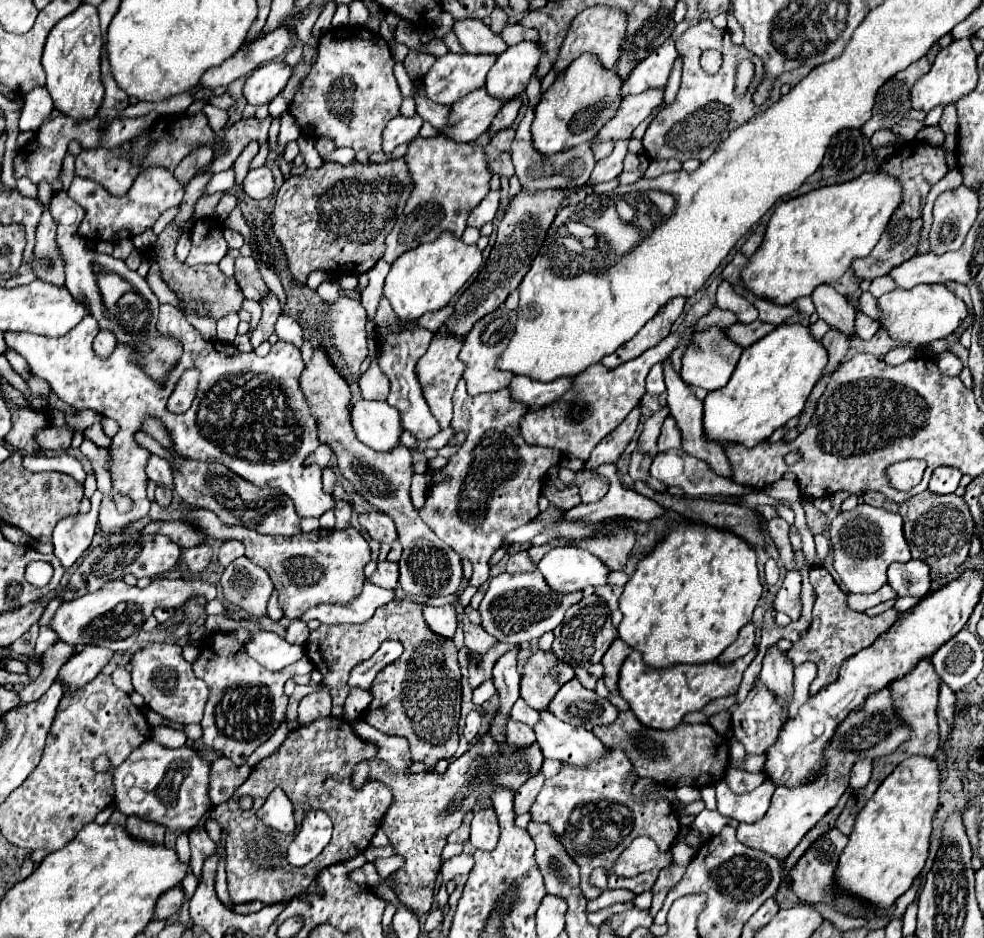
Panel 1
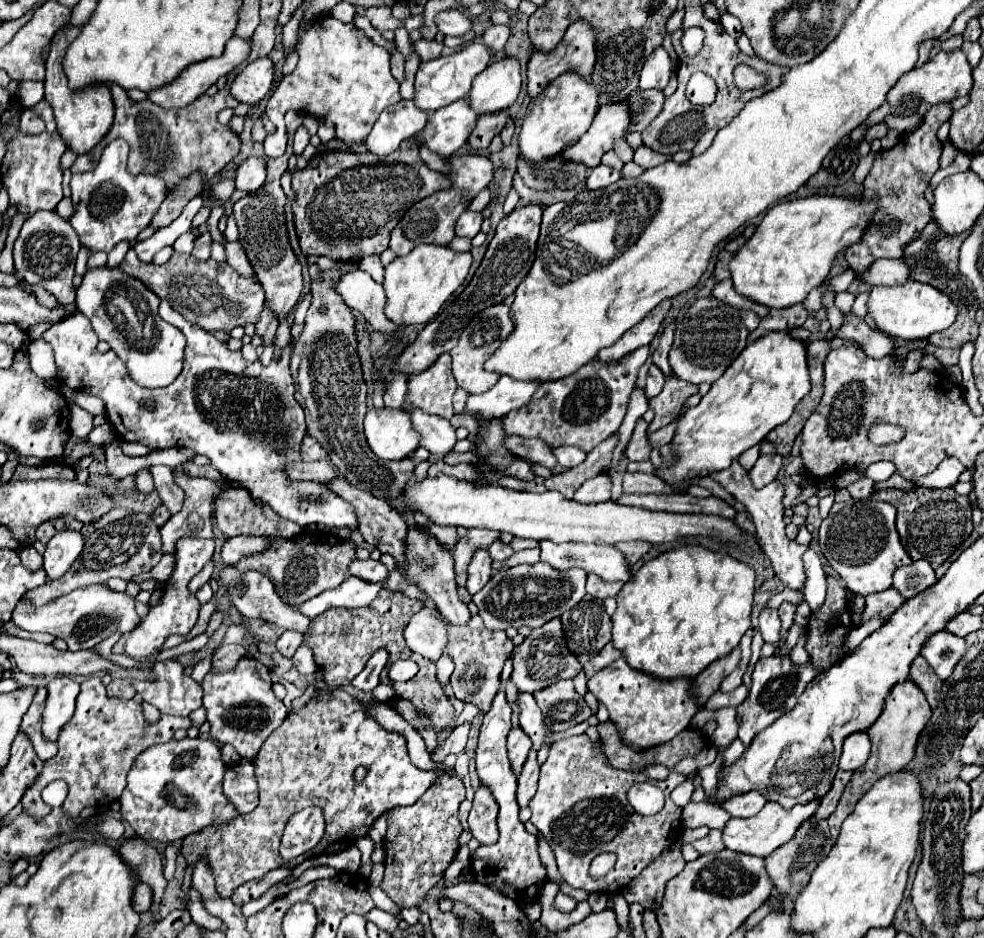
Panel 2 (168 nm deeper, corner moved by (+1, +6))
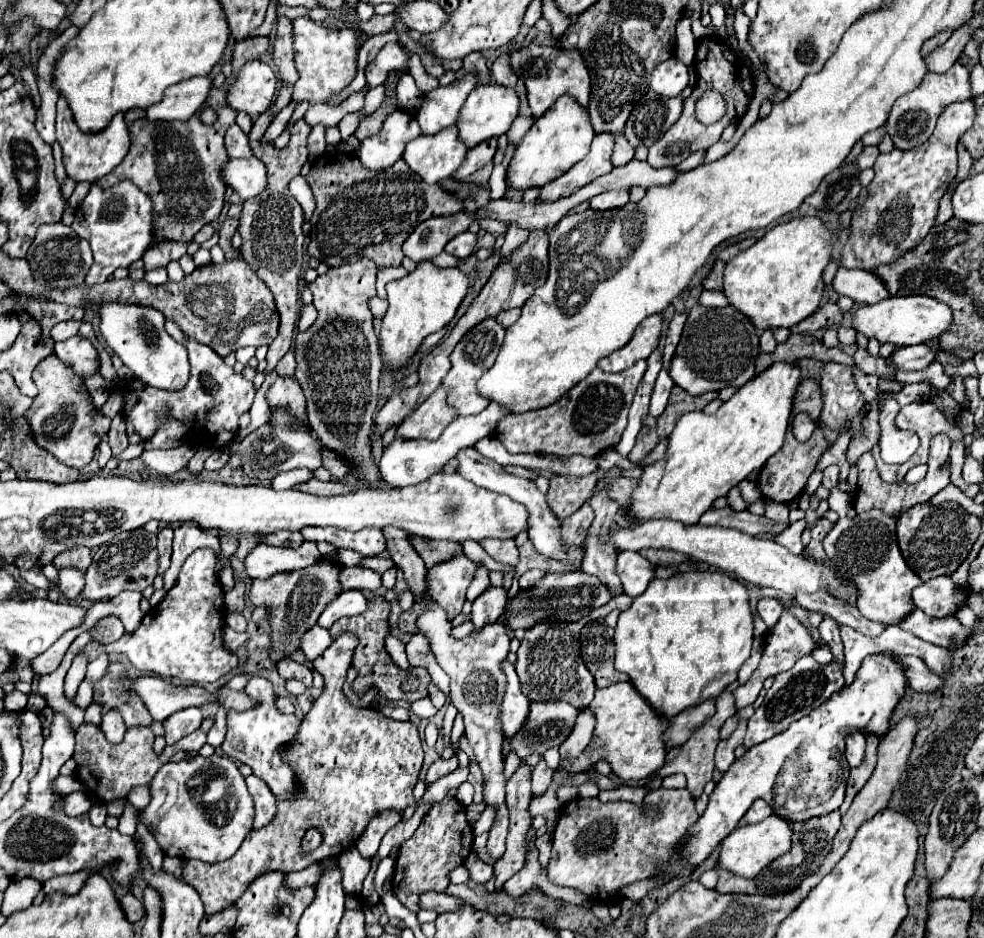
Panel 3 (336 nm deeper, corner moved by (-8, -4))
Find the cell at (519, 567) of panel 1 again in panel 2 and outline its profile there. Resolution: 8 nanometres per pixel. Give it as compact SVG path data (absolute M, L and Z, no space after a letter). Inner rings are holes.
M494 540L494 542L488 546L488 552L490 552L490 558L492 558L492 560L506 560L506 558L512 556L510 544L502 544L500 540Z

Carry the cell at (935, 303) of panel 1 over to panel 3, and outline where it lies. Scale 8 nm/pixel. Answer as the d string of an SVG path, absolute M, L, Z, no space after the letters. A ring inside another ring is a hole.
M891 296L873 306L861 306L853 314L853 328L863 332L867 338L877 338L879 342L891 342L893 346L913 346L925 344L939 338L953 324L953 312L947 304L929 296Z

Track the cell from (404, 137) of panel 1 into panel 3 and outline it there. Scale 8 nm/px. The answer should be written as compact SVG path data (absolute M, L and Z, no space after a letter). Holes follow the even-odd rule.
M395 110L383 124L383 130L375 138L367 138L359 146L359 160L371 170L387 170L405 152L405 146L421 136L421 126L411 112Z

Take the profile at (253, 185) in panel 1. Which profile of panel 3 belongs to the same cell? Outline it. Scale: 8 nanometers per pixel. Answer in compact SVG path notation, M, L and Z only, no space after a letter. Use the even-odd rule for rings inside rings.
M255 156L229 160L223 168L223 178L243 200L255 198L267 188L267 168Z

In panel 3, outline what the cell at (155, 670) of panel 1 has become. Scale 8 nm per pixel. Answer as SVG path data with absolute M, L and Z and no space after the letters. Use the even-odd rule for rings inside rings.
M191 706L191 708L179 710L179 712L171 714L169 718L165 718L163 728L165 728L167 744L175 744L185 734L195 732L201 726L201 720L203 720L203 708L201 706Z

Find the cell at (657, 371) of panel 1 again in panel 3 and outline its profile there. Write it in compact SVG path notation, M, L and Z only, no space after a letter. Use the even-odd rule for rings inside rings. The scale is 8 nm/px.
M661 370L659 376L657 376L657 382L655 382L655 390L653 390L653 396L651 396L651 416L661 416L665 406L667 406L667 400L669 400L669 394L671 394L671 388L673 388L673 380L671 376L667 374L667 370Z

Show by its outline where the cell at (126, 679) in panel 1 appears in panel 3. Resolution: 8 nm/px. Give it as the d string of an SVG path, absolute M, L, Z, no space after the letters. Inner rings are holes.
M111 708L107 714L103 714L101 728L103 728L107 740L113 742L113 744L121 742L121 740L123 740L123 734L125 734L125 730L127 730L127 726L123 724L123 718L121 718L119 710L115 710L115 708Z

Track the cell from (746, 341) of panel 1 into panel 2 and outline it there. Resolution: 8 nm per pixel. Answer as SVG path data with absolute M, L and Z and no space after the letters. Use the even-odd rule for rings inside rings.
M794 304L790 308L782 308L782 310L776 310L772 308L770 314L760 322L760 326L750 332L748 336L748 343L752 343L758 338L762 338L764 334L772 332L772 330L794 330L798 326L802 326L806 322L806 318L810 316L810 312L804 308L804 304Z

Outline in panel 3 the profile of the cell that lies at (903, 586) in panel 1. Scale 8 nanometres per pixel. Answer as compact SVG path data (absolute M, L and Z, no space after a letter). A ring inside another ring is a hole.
M949 576L931 578L913 590L913 604L935 618L953 614L963 604L963 600L963 590Z

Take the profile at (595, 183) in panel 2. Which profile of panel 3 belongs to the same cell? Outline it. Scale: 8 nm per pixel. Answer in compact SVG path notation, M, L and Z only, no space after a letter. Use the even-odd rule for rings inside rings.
M611 190L611 192L597 194L595 198L591 198L589 204L595 210L611 210L611 208L625 206L627 202L629 202L629 192L627 190Z

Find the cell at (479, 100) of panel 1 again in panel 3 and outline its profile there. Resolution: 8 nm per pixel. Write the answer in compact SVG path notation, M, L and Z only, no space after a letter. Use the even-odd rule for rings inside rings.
M457 126L443 128L431 136L419 136L407 144L403 160L427 182L449 178L465 160L469 148L459 138Z

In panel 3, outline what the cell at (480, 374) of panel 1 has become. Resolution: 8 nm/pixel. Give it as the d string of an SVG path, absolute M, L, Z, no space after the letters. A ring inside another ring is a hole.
M487 318L485 322L477 324L477 328L471 328L463 336L463 340L455 346L455 350L451 354L451 364L453 366L443 380L443 386L451 388L449 404L457 410L457 414L463 414L463 416L479 414L481 410L485 410L489 406L489 398L485 398L477 392L477 380L495 364L503 340L505 340L505 326L495 318Z

